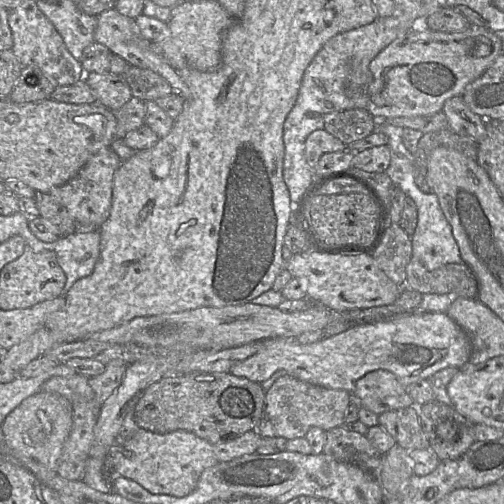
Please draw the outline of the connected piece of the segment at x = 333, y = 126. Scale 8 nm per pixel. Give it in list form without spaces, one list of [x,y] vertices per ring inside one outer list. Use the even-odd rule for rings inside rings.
[[[353,108],[327,113],[324,116],[324,129],[348,145],[373,133],[377,122],[368,109]]]

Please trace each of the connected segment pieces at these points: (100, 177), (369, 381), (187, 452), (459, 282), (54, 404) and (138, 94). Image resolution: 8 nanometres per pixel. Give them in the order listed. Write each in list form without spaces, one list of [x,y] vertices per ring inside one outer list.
[[[111,147],[103,148],[94,154],[72,179],[54,187],[48,193],[68,210],[77,225],[94,225],[99,230],[110,213],[113,178],[121,163]]]
[[[379,369],[360,378],[351,395],[352,399],[359,402],[365,398],[384,399],[407,392],[408,388],[403,386],[392,372]]]
[[[139,429],[130,439],[118,443],[114,473],[137,482],[151,494],[184,497],[196,488],[203,471],[217,463],[213,445],[191,432],[160,434]]]
[[[411,258],[406,266],[406,274],[406,286],[422,294],[478,298],[478,282],[465,263],[449,263],[429,271],[421,261]]]
[[[41,390],[26,398],[11,411],[2,424],[2,433],[9,454],[15,459],[34,459],[57,471],[58,460],[73,425],[72,404],[60,394]]]
[[[130,65],[123,78],[129,85],[132,96],[144,102],[155,101],[174,93],[170,84],[162,76],[148,69]]]

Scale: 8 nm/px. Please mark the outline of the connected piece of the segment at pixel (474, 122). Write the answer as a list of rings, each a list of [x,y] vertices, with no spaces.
[[[462,96],[447,99],[442,112],[448,120],[448,128],[457,134],[469,136],[479,142],[486,135],[486,120],[475,114]]]

